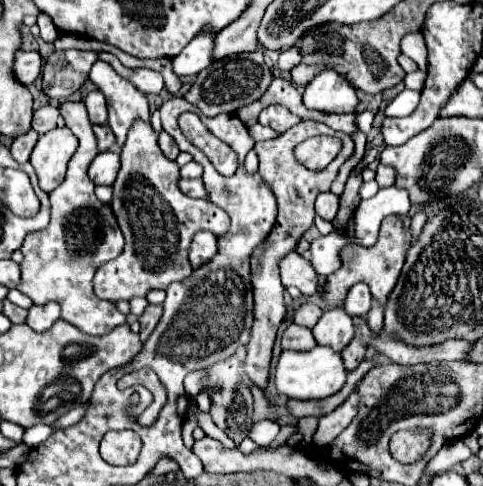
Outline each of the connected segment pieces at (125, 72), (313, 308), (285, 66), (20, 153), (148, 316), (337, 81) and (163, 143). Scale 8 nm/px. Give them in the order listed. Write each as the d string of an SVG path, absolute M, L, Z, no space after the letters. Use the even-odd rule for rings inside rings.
M107 52L99 54L99 58L105 60L105 62L109 62L119 76L123 76L125 80L129 80L129 82L131 82L137 90L141 90L143 94L149 94L149 92L159 94L159 92L163 90L163 76L161 76L161 72L147 70L147 68L135 68L135 70L133 70L133 68L125 68L125 66L119 62L117 56L107 54Z
M305 302L305 304L301 304L301 306L297 308L293 322L299 324L299 326L305 326L305 328L313 328L313 326L317 324L317 320L321 318L321 314L323 314L323 310L321 310L317 304Z
M293 46L293 48L283 50L283 52L279 54L277 68L279 68L279 70L283 70L283 72L287 72L287 70L291 70L293 66L297 66L297 62L299 62L299 60L301 60L301 58L299 58L299 50L295 50L295 46Z
M29 130L29 132L21 134L19 138L15 138L13 144L11 144L11 154L13 154L13 158L15 158L19 164L27 162L27 160L29 160L29 154L31 154L31 150L33 150L33 146L35 146L35 142L37 142L37 132L35 132L35 130Z
M151 304L147 306L145 314L139 318L139 322L141 322L141 342L145 342L151 336L151 332L159 324L161 316L163 316L163 306L151 306Z
M325 70L307 84L303 92L303 104L309 110L355 114L359 98L355 88L349 86L345 78L341 78L335 70Z
M161 130L161 134L159 134L159 146L161 146L161 150L165 152L167 158L175 160L175 158L179 156L179 148L177 148L177 144L173 142L173 138L171 138L165 130Z

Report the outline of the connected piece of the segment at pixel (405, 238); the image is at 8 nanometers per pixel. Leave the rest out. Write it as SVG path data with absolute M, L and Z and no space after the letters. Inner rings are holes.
M399 216L385 218L385 222L381 224L379 240L377 240L375 246L371 246L371 248L349 246L349 250L343 250L343 256L341 256L343 266L341 266L341 270L333 272L327 278L327 290L325 290L323 298L333 306L341 306L345 296L347 296L347 290L357 282L365 282L365 284L369 284L373 298L377 298L381 304L385 304L387 296L391 294L391 290L393 290L393 286L395 286L395 282L401 274L409 242L411 242L411 232L403 230L403 224L401 224Z

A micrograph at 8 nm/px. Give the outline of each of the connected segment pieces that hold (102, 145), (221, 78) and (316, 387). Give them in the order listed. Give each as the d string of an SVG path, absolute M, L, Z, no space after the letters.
M93 126L93 132L97 136L97 146L99 146L99 152L107 152L111 148L115 148L115 134L113 130L109 130L109 126Z
M245 52L245 54L231 54L227 58L215 60L209 68L197 74L197 80L185 94L185 100L195 104L203 114L217 116L221 112L235 112L239 106L255 102L267 90L269 82L273 80L271 70L263 60L263 52Z
M317 346L309 352L293 352L283 350L275 370L275 388L279 394L295 400L319 400L329 398L343 388L347 378L347 370L341 362L341 354L333 352L329 346Z

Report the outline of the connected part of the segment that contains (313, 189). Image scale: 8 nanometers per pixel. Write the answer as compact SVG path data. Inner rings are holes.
M301 120L299 124L295 124L291 130L287 130L285 134L273 138L273 140L265 140L265 142L257 142L253 148L259 156L261 162L261 178L263 182L267 182L277 198L277 206L279 206L279 216L275 222L275 228L271 230L269 238L265 238L265 242L261 242L261 246L257 246L257 250L253 252L251 258L251 282L253 282L253 296L255 296L255 322L251 328L251 340L247 344L247 358L245 358L245 372L249 374L249 378L253 380L253 384L257 384L259 388L265 388L267 384L267 376L269 376L269 364L271 364L271 352L273 352L273 342L277 336L277 330L285 318L285 302L283 302L283 284L281 284L281 276L279 276L279 262L283 256L287 256L289 252L295 250L299 238L311 228L313 218L315 218L315 198L321 192L327 192L333 184L333 180L337 178L339 166L349 158L349 154L353 154L353 142L349 134L343 132L335 132L329 126L321 124L321 122L313 122L313 120ZM317 134L327 134L327 136L335 136L343 142L341 152L337 154L337 158L323 170L309 170L307 166L303 166L301 162L297 162L297 158L293 156L293 150L299 142L317 136Z

